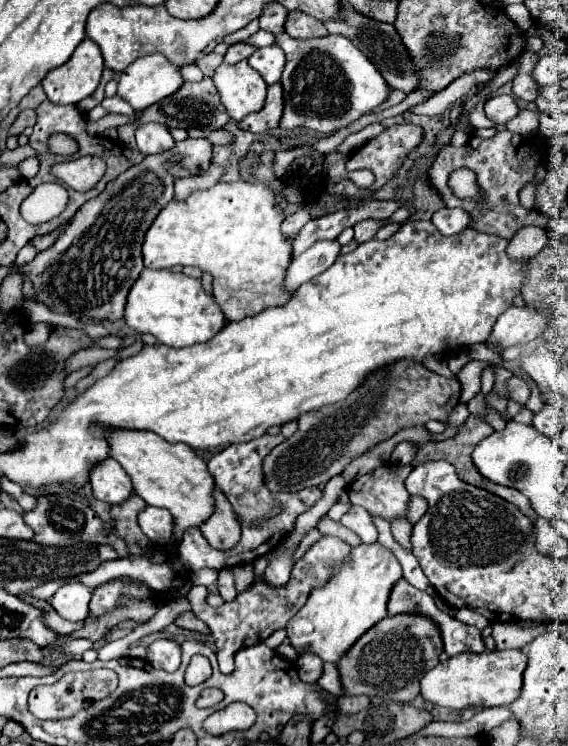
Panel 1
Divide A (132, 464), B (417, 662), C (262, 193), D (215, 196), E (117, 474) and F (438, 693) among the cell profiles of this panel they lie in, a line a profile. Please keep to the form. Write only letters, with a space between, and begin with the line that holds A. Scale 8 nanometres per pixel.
A
B
C D
E
F

